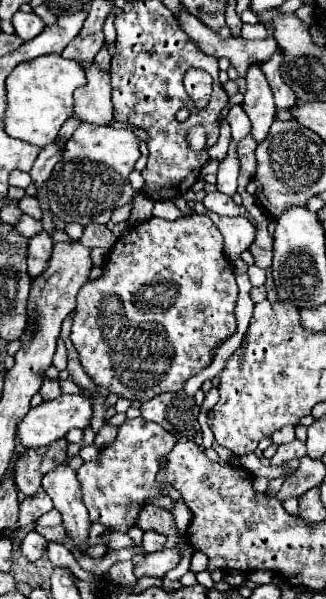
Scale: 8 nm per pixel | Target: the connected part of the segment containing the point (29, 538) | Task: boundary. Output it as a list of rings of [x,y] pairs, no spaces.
[[[28,532],[26,538],[24,538],[22,544],[20,544],[20,550],[22,550],[22,554],[24,554],[30,562],[34,562],[34,560],[38,560],[38,558],[44,554],[46,546],[48,546],[48,540],[46,540],[44,536],[40,536],[38,532]]]

